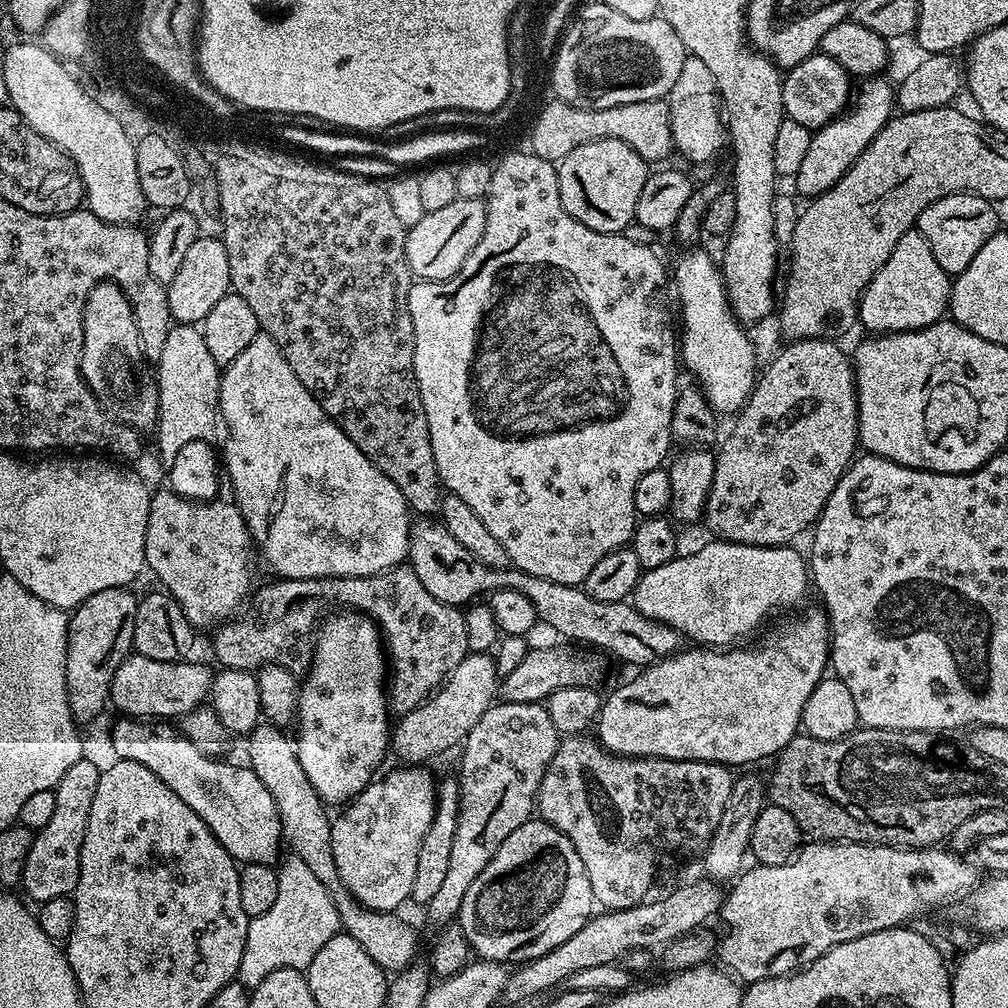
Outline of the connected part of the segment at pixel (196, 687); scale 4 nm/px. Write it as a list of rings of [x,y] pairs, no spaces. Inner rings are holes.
[[[130,654],[114,670],[110,686],[110,704],[128,718],[183,718],[209,699],[212,691],[213,669],[189,662],[158,662],[139,654]]]

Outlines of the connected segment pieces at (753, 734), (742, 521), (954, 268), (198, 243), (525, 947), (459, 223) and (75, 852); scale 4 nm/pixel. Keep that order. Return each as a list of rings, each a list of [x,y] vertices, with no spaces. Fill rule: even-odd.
[[[820,606],[808,608],[805,612],[800,612],[797,616],[792,616],[789,620],[782,621],[761,644],[756,644],[753,648],[732,646],[727,650],[721,650],[719,647],[713,646],[688,647],[676,652],[672,656],[663,656],[655,664],[641,667],[637,671],[640,673],[633,680],[626,681],[621,688],[616,688],[609,696],[605,695],[603,697],[598,721],[598,729],[600,728],[598,739],[609,752],[614,752],[621,756],[657,756],[659,760],[704,760],[708,764],[722,764],[725,766],[733,766],[732,764],[756,764],[759,760],[766,759],[767,756],[769,758],[779,756],[782,749],[801,731],[806,698],[810,698],[810,694],[814,694],[814,686],[818,686],[818,682],[825,679],[826,673],[829,671],[830,629],[828,626],[828,613]]]
[[[817,338],[815,340],[793,340],[785,343],[785,348],[773,358],[768,364],[768,369],[759,373],[756,385],[752,387],[752,393],[748,396],[748,401],[740,409],[735,417],[736,425],[732,428],[732,433],[719,445],[720,452],[715,453],[716,469],[714,470],[714,482],[710,486],[708,501],[704,507],[702,517],[703,523],[708,523],[708,528],[712,531],[713,537],[721,540],[729,540],[735,544],[753,544],[754,546],[770,546],[776,544],[787,545],[800,531],[811,529],[815,525],[816,519],[820,517],[820,511],[826,506],[834,486],[844,476],[844,471],[848,469],[858,452],[858,406],[856,405],[856,374],[853,361],[836,345],[837,341],[832,338]]]
[[[955,192],[922,210],[922,214],[916,219],[916,228],[930,242],[930,250],[934,250],[934,258],[938,266],[947,272],[949,277],[960,275],[966,266],[982,250],[982,245],[998,230],[996,224],[997,205],[993,201],[975,196],[973,192]]]
[[[207,234],[197,236],[182,258],[178,274],[166,286],[168,305],[173,321],[177,324],[199,325],[214,310],[214,305],[225,296],[232,287],[230,282],[230,258],[226,258],[226,246],[223,239]]]
[[[533,818],[518,826],[518,830],[514,830],[514,834],[510,834],[510,838],[498,846],[486,870],[474,878],[470,890],[466,890],[466,898],[462,898],[458,923],[469,949],[479,959],[512,962],[515,956],[520,956],[521,961],[533,960],[554,950],[554,946],[562,946],[562,942],[578,934],[578,930],[582,930],[593,915],[590,878],[582,858],[578,858],[574,842],[570,842],[570,838],[566,838],[566,834],[562,834],[562,830],[554,825]]]
[[[457,198],[443,210],[424,213],[424,217],[407,229],[406,262],[416,280],[445,280],[466,262],[466,258],[478,246],[482,230],[486,228],[486,204],[483,199],[462,200]]]
[[[85,758],[74,762],[74,766],[62,774],[60,783],[54,789],[54,815],[50,817],[50,822],[46,822],[46,826],[42,826],[33,835],[30,854],[26,858],[22,889],[29,901],[36,900],[37,905],[42,905],[50,898],[71,897],[75,893],[80,873],[82,842],[86,838],[90,805],[94,803],[94,790],[98,790],[101,771],[101,765],[96,765],[91,758]]]

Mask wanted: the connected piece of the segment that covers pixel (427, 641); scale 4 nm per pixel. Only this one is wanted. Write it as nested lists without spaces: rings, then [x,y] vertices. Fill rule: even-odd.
[[[410,566],[387,568],[373,576],[327,576],[321,580],[276,578],[273,581],[265,588],[255,589],[242,614],[215,629],[212,652],[216,655],[217,665],[252,670],[258,662],[294,659],[296,652],[292,648],[303,646],[308,616],[316,612],[308,600],[320,599],[348,604],[344,606],[351,606],[375,620],[386,641],[386,656],[390,661],[390,708],[393,713],[403,714],[424,703],[447,680],[454,666],[468,656],[463,611],[457,605],[438,602],[438,598],[422,586],[418,574],[414,574]]]

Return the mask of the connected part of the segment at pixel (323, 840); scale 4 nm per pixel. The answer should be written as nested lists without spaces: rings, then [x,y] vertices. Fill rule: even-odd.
[[[261,722],[253,726],[247,733],[248,760],[247,767],[258,774],[262,786],[270,790],[270,798],[274,798],[274,806],[278,806],[280,819],[280,835],[287,851],[306,862],[307,867],[316,875],[318,881],[326,886],[334,906],[338,910],[340,927],[385,973],[395,974],[401,968],[408,967],[417,959],[416,932],[396,912],[379,912],[360,904],[354,894],[342,882],[338,874],[338,862],[334,862],[334,846],[332,845],[332,820],[328,816],[329,809],[323,800],[310,786],[302,764],[298,762],[296,746],[291,735],[275,724]]]

